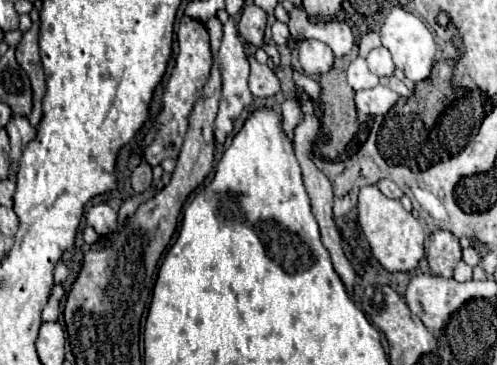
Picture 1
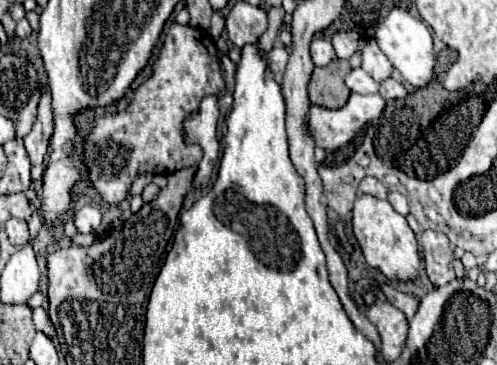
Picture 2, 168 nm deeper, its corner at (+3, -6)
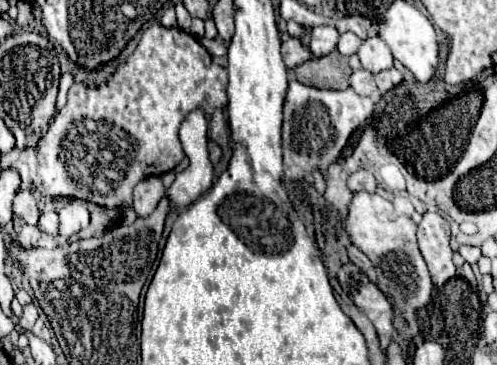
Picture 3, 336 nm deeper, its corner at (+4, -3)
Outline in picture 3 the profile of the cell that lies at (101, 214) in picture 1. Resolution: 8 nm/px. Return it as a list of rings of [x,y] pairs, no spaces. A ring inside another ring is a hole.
[[[72,200],[64,208],[60,208],[58,218],[60,218],[58,234],[64,238],[70,238],[72,234],[78,234],[82,228],[88,226],[90,212],[88,212],[84,200]]]

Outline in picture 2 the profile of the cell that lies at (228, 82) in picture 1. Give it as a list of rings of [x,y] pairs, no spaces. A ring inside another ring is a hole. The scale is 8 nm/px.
[[[207,95],[199,105],[199,113],[191,113],[185,123],[185,141],[199,143],[203,147],[203,159],[199,161],[195,173],[195,187],[207,185],[213,167],[219,159],[219,139],[217,139],[217,119],[219,119],[219,97]]]

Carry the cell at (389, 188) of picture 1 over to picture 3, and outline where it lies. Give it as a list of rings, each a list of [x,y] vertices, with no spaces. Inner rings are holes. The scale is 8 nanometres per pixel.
[[[358,170],[358,172],[352,172],[348,176],[348,188],[352,192],[360,192],[360,190],[366,190],[366,192],[374,192],[376,190],[376,178],[372,176],[372,172],[368,170]]]

